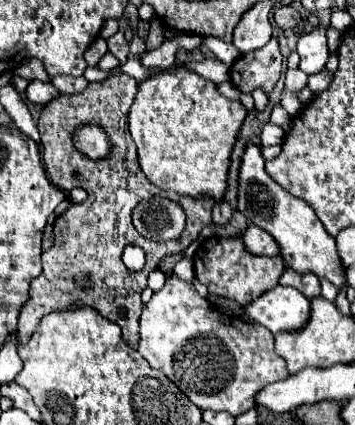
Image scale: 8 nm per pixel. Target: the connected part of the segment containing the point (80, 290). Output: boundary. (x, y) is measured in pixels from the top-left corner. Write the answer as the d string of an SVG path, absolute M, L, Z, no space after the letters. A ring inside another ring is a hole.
M127 74L109 76L105 84L89 82L89 86L79 94L61 94L51 100L39 116L39 132L43 144L43 164L53 184L61 190L73 190L81 186L87 192L85 202L73 204L67 212L63 212L53 228L55 228L55 244L41 256L43 272L31 282L29 300L25 302L19 324L17 324L17 342L25 344L29 336L35 332L41 318L49 312L73 310L81 306L95 308L103 318L121 326L121 338L137 348L139 344L139 316L143 310L141 292L147 288L147 276L157 268L163 256L183 252L199 232L211 224L211 198L191 198L175 192L165 192L167 198L175 198L177 204L183 204L187 214L187 226L181 238L171 240L169 244L157 244L153 240L145 240L137 236L137 230L131 226L131 210L133 206L149 198L153 194L163 194L157 186L145 180L137 160L137 148L133 144L127 114L137 94L137 80ZM79 124L101 124L113 144L113 152L105 160L91 160L77 152L71 144L71 136ZM127 244L141 246L147 252L147 264L139 272L129 272L123 268L121 254Z

